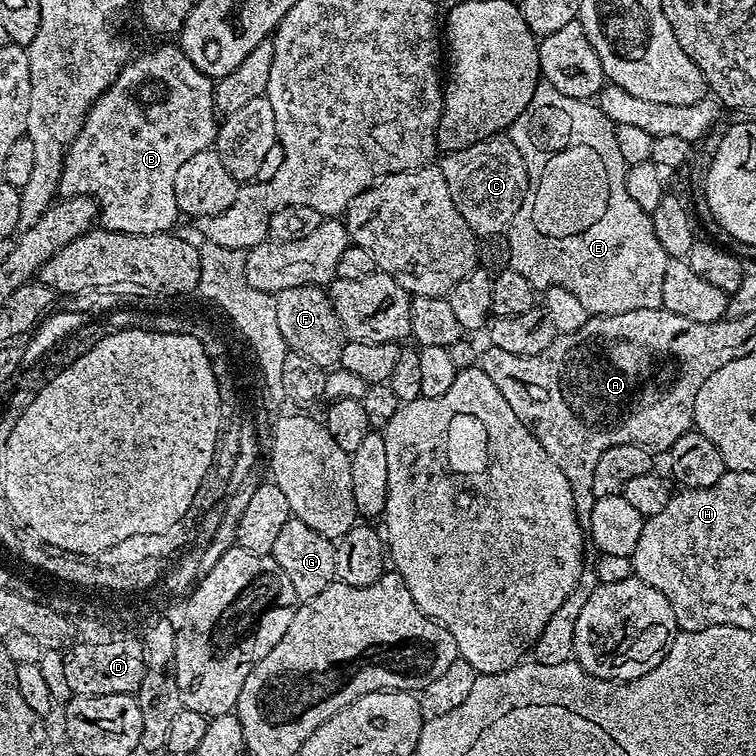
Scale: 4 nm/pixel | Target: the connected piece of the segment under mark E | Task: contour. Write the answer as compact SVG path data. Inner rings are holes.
M542 82L534 90L532 105L512 124L510 139L518 146L518 152L522 155L528 169L540 168L540 173L537 176L535 173L534 183L530 188L530 207L527 211L522 210L516 216L511 228L506 233L508 256L512 259L511 271L522 274L522 278L530 281L533 289L536 290L555 287L570 290L570 294L574 294L574 298L578 298L578 302L582 302L582 306L586 306L586 310L592 316L629 315L661 307L662 284L663 279L666 278L666 266L670 257L666 254L666 250L662 250L662 242L658 242L658 234L654 234L651 215L644 212L642 206L638 206L638 202L634 202L634 198L630 198L630 193L626 190L626 174L629 165L624 163L622 154L618 154L616 125L612 123L612 120L606 118L606 114L602 114L602 110L595 103L578 98L566 98L566 94L558 94L558 90L554 90L554 86Z

